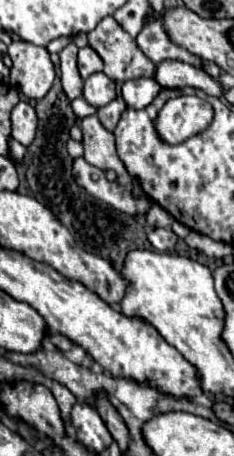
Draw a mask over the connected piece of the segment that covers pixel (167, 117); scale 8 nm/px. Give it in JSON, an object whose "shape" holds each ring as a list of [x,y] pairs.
{"shape":[[[197,96],[171,98],[157,118],[159,136],[165,142],[179,144],[191,134],[205,130],[213,118],[211,104]]]}

